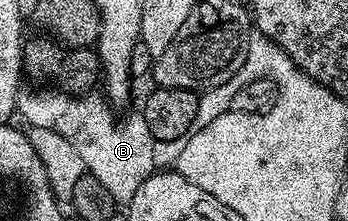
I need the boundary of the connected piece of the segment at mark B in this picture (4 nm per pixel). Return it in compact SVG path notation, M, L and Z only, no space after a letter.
M61 89L49 90L23 90L18 97L17 114L23 115L31 128L54 130L64 137L80 153L89 175L96 177L96 181L112 193L115 204L129 205L132 197L136 197L136 189L140 189L140 185L156 171L156 140L148 129L148 121L144 121L142 114L134 113L117 123L115 108L101 94L72 95Z

